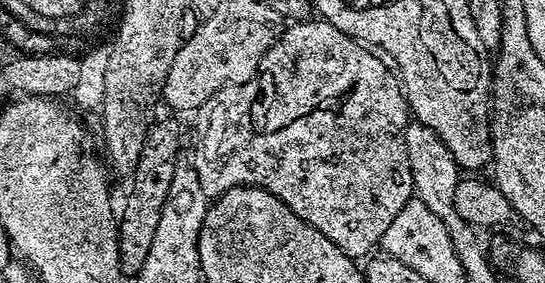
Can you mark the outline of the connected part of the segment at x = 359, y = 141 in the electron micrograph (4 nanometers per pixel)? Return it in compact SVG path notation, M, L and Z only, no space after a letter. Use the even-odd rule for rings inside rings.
M303 19L292 24L295 25L292 29L287 29L284 33L282 30L275 46L264 55L259 64L259 71L253 80L240 85L226 85L197 110L199 122L195 125L193 164L197 171L197 179L201 179L201 187L207 198L221 197L225 191L235 189L238 185L264 189L277 199L281 199L281 203L285 203L285 207L289 207L293 215L297 215L303 221L308 221L313 228L321 231L321 235L325 235L325 239L335 244L346 257L360 259L359 257L364 256L363 258L366 258L372 252L370 249L374 245L376 248L382 242L385 231L389 231L389 225L393 223L393 219L401 215L401 207L405 207L405 203L413 200L415 183L411 174L409 151L406 150L406 135L409 132L407 95L403 91L403 82L399 80L396 70L389 67L388 62L378 52L354 41L349 35L337 31L337 27L333 27L328 21L315 19L312 25L309 22L310 20ZM291 117L303 117L303 125L291 125Z

